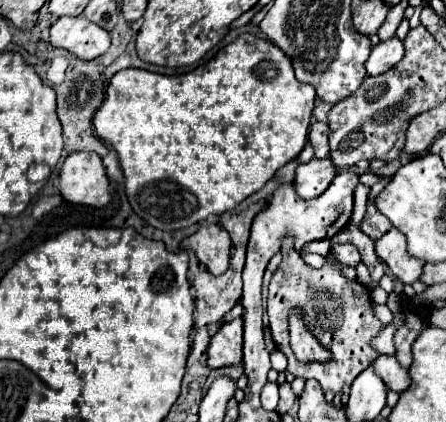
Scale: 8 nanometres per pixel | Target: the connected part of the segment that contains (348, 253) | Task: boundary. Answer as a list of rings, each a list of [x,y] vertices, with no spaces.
[[[337,243],[337,245],[331,245],[331,255],[345,263],[345,265],[351,265],[355,267],[359,261],[361,261],[361,255],[357,251],[357,247],[353,243]]]

